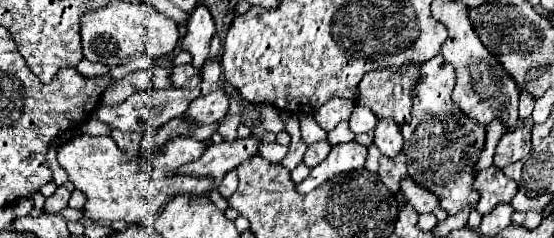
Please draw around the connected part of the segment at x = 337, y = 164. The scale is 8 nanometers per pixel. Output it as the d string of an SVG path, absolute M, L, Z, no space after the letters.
M347 142L347 144L337 144L329 152L329 156L311 170L311 174L297 184L299 194L309 194L315 190L321 182L333 178L335 174L349 172L349 170L361 170L367 160L367 148L357 144L357 142Z

